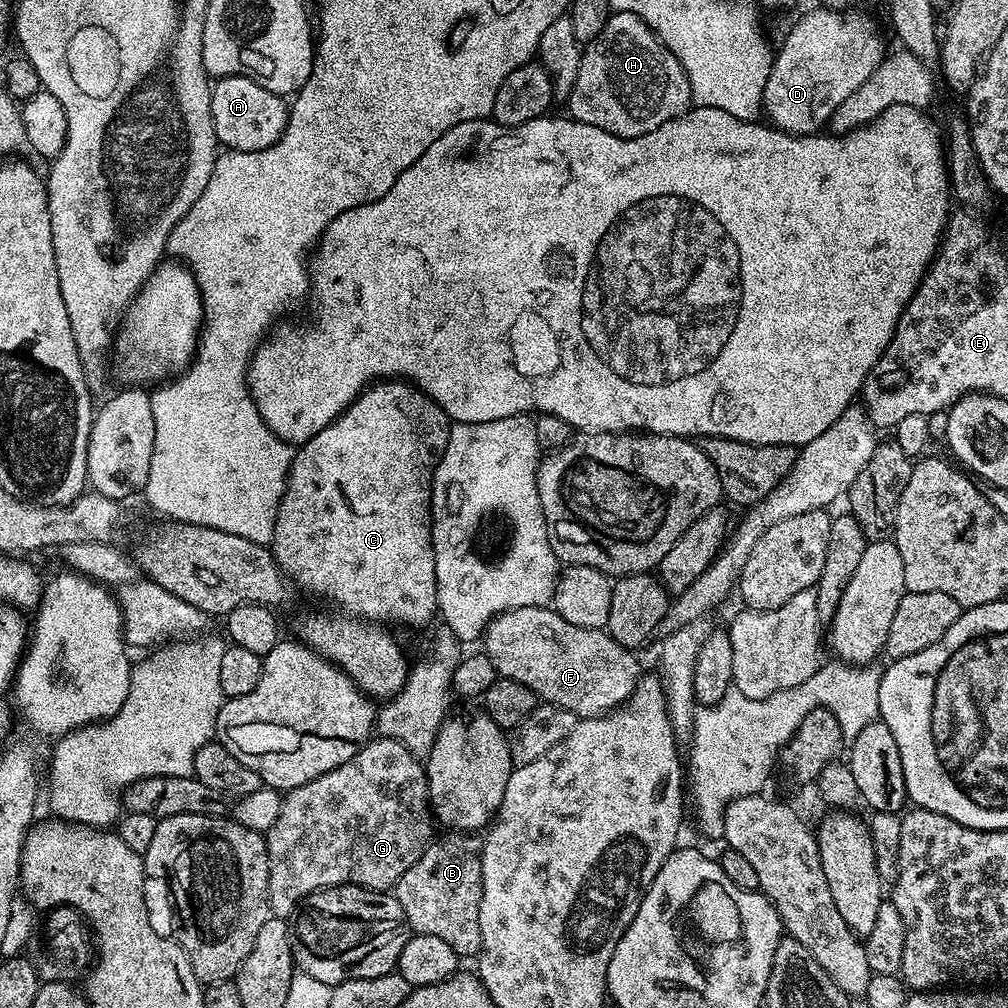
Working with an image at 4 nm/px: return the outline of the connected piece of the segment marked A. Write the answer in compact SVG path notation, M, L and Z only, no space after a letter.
M221 76L212 84L210 114L216 139L225 149L234 152L262 150L278 142L288 125L288 109L285 97L258 86L258 82L245 76Z

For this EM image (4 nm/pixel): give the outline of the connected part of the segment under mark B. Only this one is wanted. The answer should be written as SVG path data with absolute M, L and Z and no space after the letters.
M459 830L444 835L448 836L442 837L441 840L439 838L433 839L429 843L427 850L418 858L418 862L414 862L414 866L410 866L410 870L406 870L406 874L402 874L402 878L396 883L394 895L397 902L402 906L402 910L408 919L408 927L413 933L434 934L434 938L442 938L442 942L446 942L450 946L450 950L454 950L457 956L461 958L467 958L467 956L476 958L479 957L482 948L482 930L478 926L478 910L482 902L482 858L480 857L482 844L479 839L475 840L477 838L475 835L465 834Z

